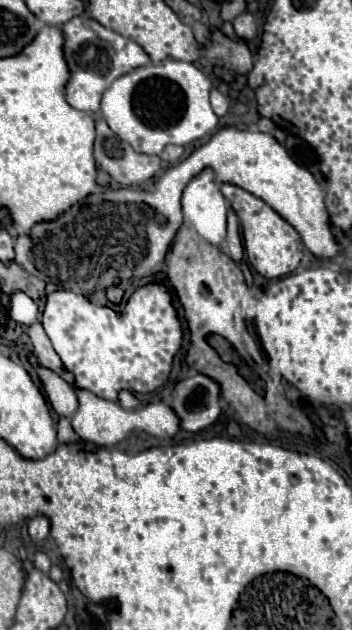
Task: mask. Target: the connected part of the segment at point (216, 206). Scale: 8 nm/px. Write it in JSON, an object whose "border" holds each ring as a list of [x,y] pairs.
{"border":[[[212,168],[198,172],[182,192],[182,212],[194,230],[220,246],[226,236],[226,202]]]}

